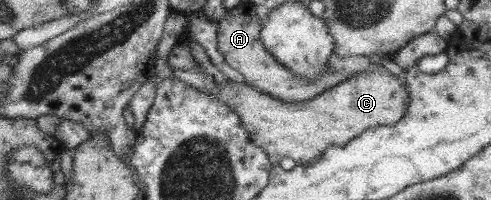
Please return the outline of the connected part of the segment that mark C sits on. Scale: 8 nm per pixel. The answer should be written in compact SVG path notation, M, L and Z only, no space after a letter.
M365 70L352 75L349 79L335 84L333 87L325 88L324 91L314 96L313 99L304 102L286 102L278 97L270 96L261 89L254 88L246 82L228 82L227 85L217 87L217 95L230 108L234 109L243 120L246 130L253 137L253 141L269 153L274 165L280 165L286 158L294 159L298 164L314 162L330 146L344 146L353 138L361 135L367 128L375 126L394 126L402 118L407 107L409 96L402 78L396 78L384 71Z

